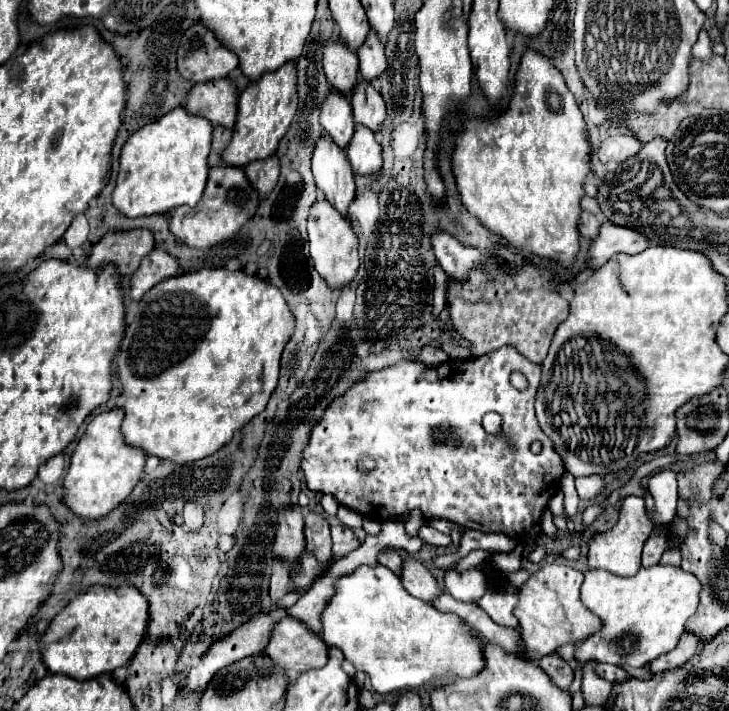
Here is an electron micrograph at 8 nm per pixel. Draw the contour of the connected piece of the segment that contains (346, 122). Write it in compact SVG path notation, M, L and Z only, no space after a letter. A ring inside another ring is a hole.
M329 89L325 101L321 103L321 125L339 147L347 147L355 129L349 97L337 89Z

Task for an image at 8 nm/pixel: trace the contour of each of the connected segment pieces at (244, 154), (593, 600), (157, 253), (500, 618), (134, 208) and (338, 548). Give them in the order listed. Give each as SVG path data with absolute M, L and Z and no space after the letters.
M287 63L277 71L263 73L261 79L251 83L239 97L237 121L233 127L231 143L225 147L221 159L229 167L245 167L251 161L267 159L275 153L281 137L287 133L297 111L295 63Z
M671 565L639 569L633 577L589 569L581 585L581 601L601 619L603 627L575 645L577 671L581 671L589 661L643 667L655 657L671 651L683 635L687 619L697 609L699 591L701 583L695 575Z
M153 249L147 257L141 259L139 269L131 277L131 301L139 301L151 287L159 281L173 277L179 273L179 261L161 249Z
M489 589L481 599L475 601L475 605L479 605L497 625L511 627L511 629L519 627L513 615L515 603L517 603L517 593L513 593L511 589L505 589L505 591Z
M179 107L129 135L119 157L119 177L111 197L113 207L125 217L169 213L181 205L195 207L207 185L211 133L213 125L207 119L189 115L183 107Z
M333 525L331 539L333 539L333 555L335 557L345 557L349 551L359 547L357 537L353 537L353 531L345 525Z

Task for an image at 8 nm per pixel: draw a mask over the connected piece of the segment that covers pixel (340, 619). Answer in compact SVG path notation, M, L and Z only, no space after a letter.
M361 565L335 581L335 593L321 611L321 639L343 651L357 671L369 675L379 693L417 689L443 679L481 673L481 637L459 617L437 611L431 603L411 597L387 567Z

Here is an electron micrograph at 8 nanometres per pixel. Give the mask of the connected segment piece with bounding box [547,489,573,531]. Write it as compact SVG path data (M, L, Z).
M559 489L550 499L549 503L547 503L547 507L553 511L553 515L561 515L561 517L565 517L565 519L567 519L567 525L569 525L569 531L571 531L571 529L573 529L573 523L569 521L569 517L567 517L565 511L563 511L563 500L563 491Z

